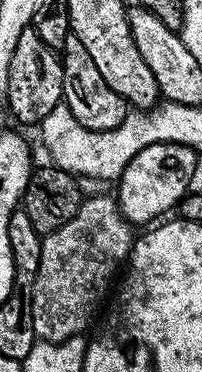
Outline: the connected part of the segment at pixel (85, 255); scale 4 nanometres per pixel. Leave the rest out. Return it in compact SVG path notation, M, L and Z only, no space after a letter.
M96 193L81 202L78 213L62 225L62 229L54 229L54 233L43 236L42 257L38 261L38 273L32 282L32 320L37 340L46 343L61 343L75 335L84 335L87 332L88 322L92 314L100 307L116 270L123 268L132 254L134 242L133 224L120 212L120 204L110 194Z

